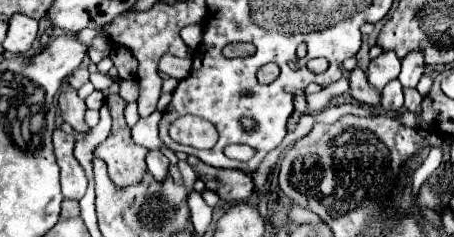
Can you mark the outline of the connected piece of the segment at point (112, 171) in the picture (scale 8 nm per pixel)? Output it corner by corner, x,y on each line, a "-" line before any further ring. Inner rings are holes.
108,95
106,104
114,121
112,133
96,147
94,155
106,161
109,177
118,188
136,185
146,171
144,157
148,149
132,143
130,139
130,127
124,121
126,101
120,95

